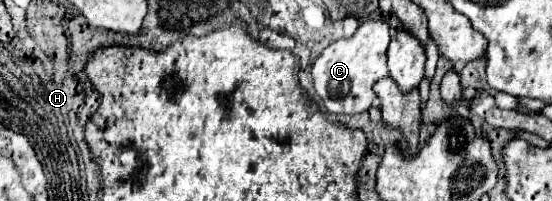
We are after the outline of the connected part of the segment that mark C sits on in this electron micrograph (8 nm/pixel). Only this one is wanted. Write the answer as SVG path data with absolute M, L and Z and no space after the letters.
M383 20L363 22L351 38L343 38L327 46L313 64L313 80L317 98L333 114L359 114L373 106L377 98L373 84L387 76L387 46L389 46L389 24Z

